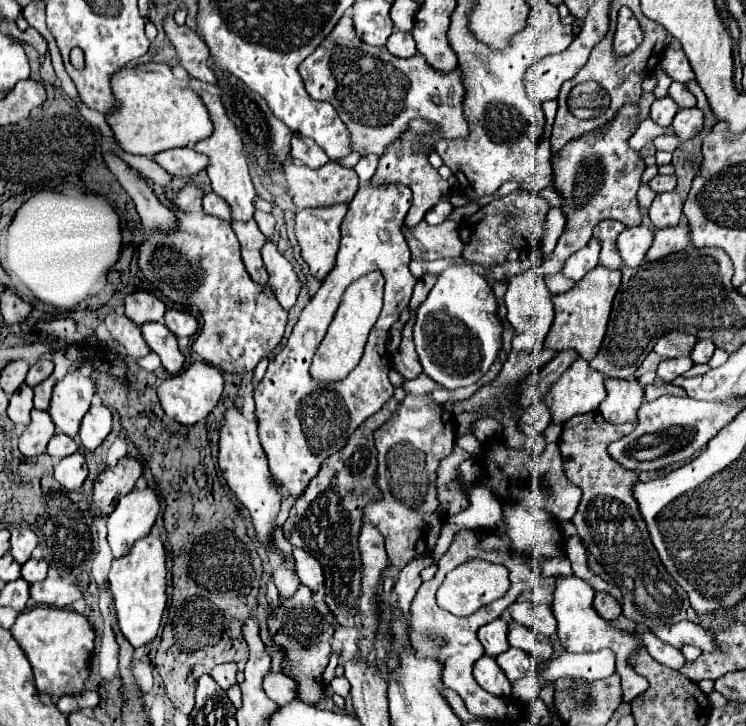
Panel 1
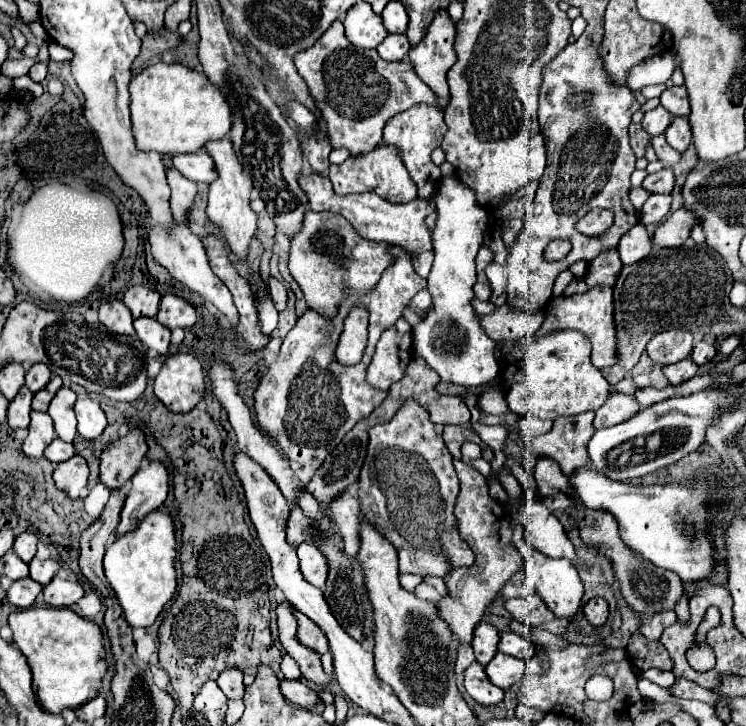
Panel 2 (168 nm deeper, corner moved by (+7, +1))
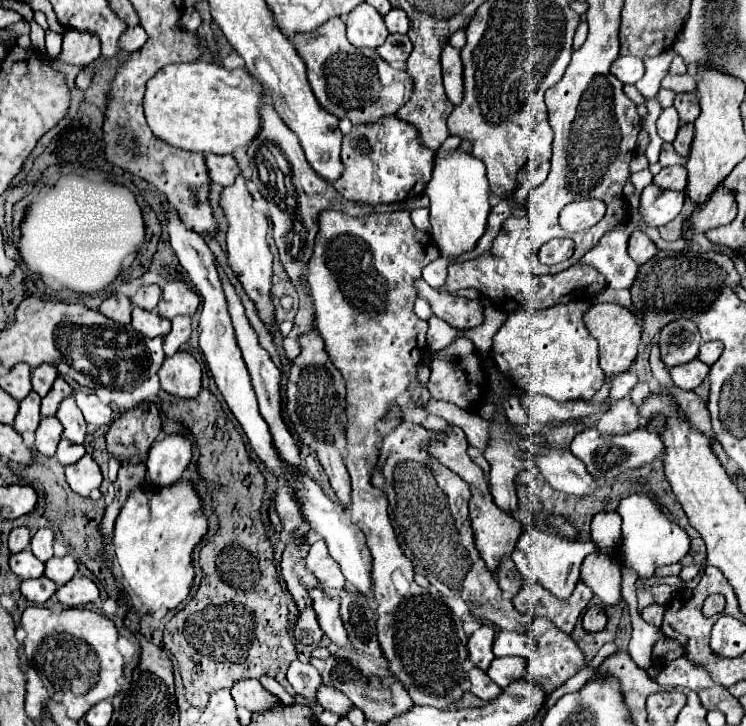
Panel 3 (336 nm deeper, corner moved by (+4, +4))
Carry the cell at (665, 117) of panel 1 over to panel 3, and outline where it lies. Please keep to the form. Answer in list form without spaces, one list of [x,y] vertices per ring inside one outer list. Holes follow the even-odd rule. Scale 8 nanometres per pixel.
[[[674,107],[662,109],[662,113],[660,113],[658,121],[656,121],[656,127],[658,127],[658,135],[660,135],[664,141],[672,143],[674,137],[676,137],[676,131],[678,131],[678,127],[680,127],[680,119],[678,119],[676,109],[674,109]]]

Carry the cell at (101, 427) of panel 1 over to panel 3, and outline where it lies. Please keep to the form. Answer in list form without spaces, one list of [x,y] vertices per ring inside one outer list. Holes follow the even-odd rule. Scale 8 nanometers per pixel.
[[[78,391],[74,395],[86,423],[90,427],[102,427],[102,425],[110,425],[112,423],[112,409],[108,405],[104,405],[96,393],[92,391]]]

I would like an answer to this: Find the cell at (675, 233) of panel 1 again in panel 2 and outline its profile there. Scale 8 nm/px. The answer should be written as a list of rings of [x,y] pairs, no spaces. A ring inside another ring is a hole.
[[[683,206],[677,212],[673,212],[657,228],[657,232],[653,236],[653,244],[661,246],[661,248],[679,248],[691,236],[691,228],[697,224],[701,224],[701,218]]]

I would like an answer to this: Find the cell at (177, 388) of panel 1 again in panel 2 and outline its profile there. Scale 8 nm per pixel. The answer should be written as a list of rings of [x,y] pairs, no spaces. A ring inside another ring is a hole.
[[[171,354],[155,378],[155,396],[173,412],[189,412],[205,394],[205,370],[193,354]]]

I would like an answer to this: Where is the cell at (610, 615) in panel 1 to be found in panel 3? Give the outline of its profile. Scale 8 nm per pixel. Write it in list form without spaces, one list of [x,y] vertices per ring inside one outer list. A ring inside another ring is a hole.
[[[598,605],[588,607],[584,617],[582,617],[582,627],[586,631],[602,631],[606,627],[606,623],[608,623],[606,611],[602,607],[598,607]]]

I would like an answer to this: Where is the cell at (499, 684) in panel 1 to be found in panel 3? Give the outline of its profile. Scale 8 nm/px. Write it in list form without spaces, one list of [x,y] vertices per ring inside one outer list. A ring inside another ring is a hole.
[[[472,667],[472,669],[468,671],[468,679],[470,679],[470,683],[472,683],[470,691],[472,691],[478,699],[492,701],[492,699],[496,699],[496,697],[502,693],[502,689],[500,689],[500,687],[486,675],[486,671],[482,671],[482,669]]]

